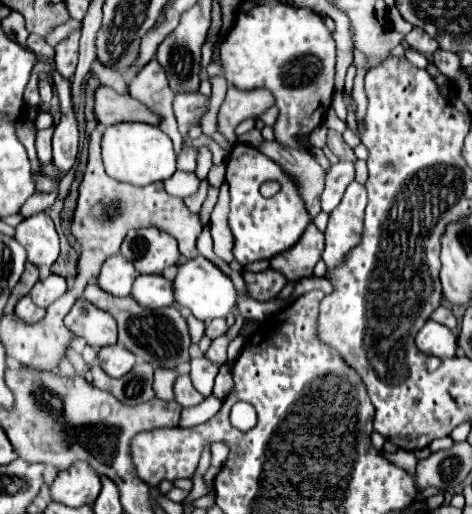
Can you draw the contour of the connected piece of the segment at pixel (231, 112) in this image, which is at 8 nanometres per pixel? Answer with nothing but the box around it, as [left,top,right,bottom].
[218,86,274,144]

